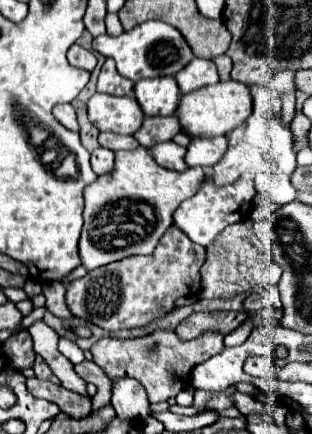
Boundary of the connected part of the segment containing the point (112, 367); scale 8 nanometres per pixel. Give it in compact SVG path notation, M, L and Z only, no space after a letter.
M154 332L152 336L136 338L136 340L114 340L102 338L96 342L90 352L94 354L94 362L112 378L130 376L142 382L148 390L150 402L164 402L176 396L184 386L188 386L188 374L192 368L210 356L224 350L224 336L220 332L204 332L194 340L180 340L174 332Z

